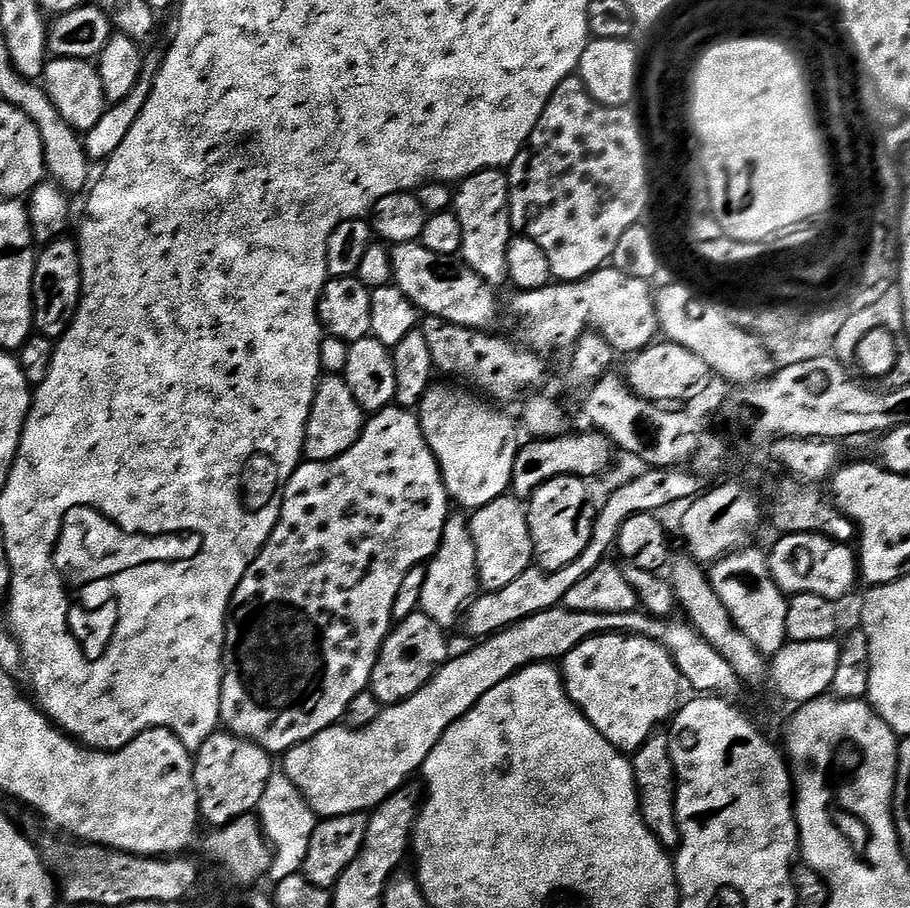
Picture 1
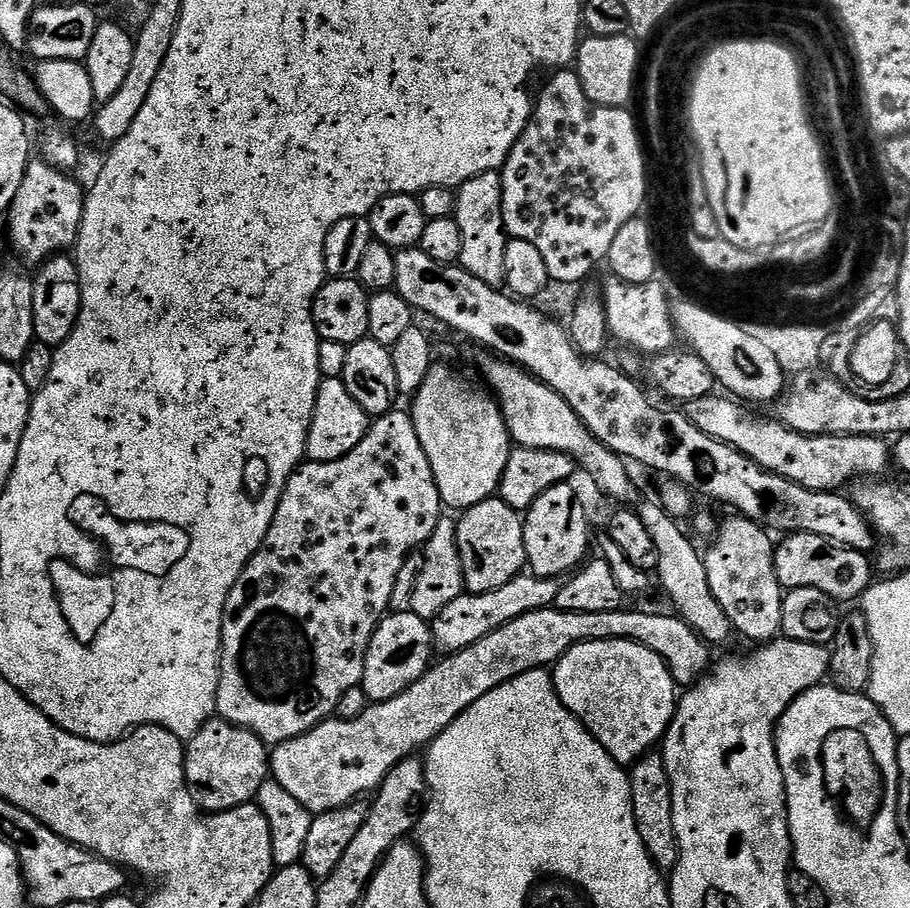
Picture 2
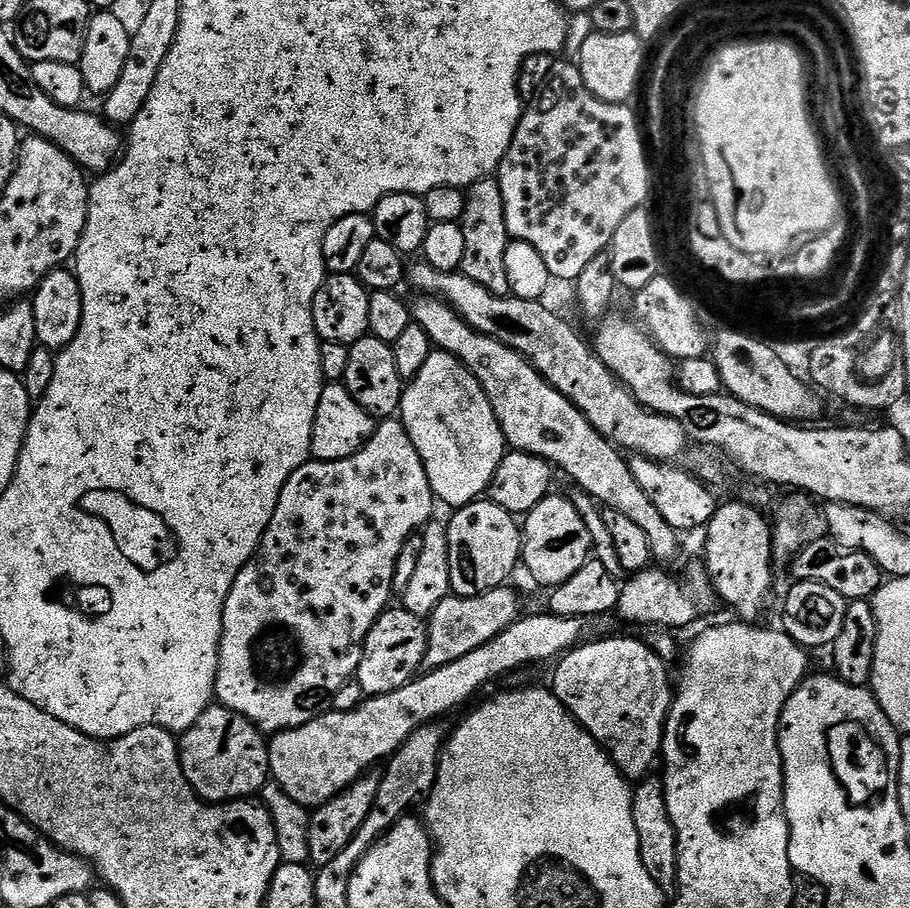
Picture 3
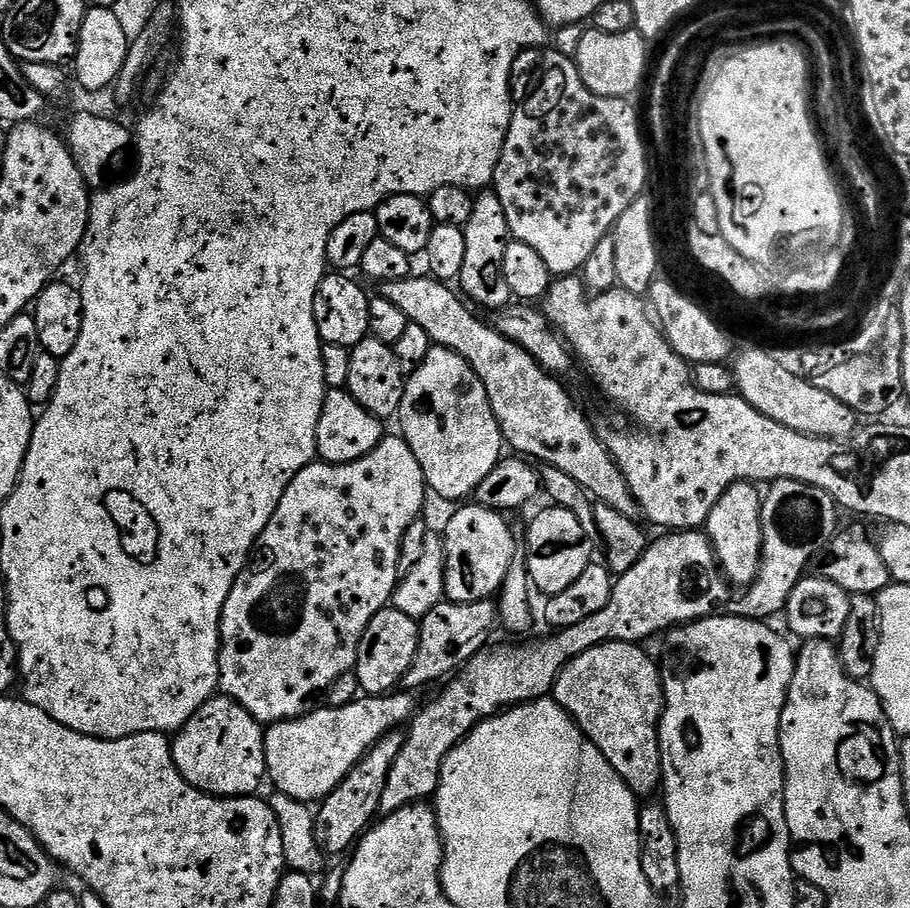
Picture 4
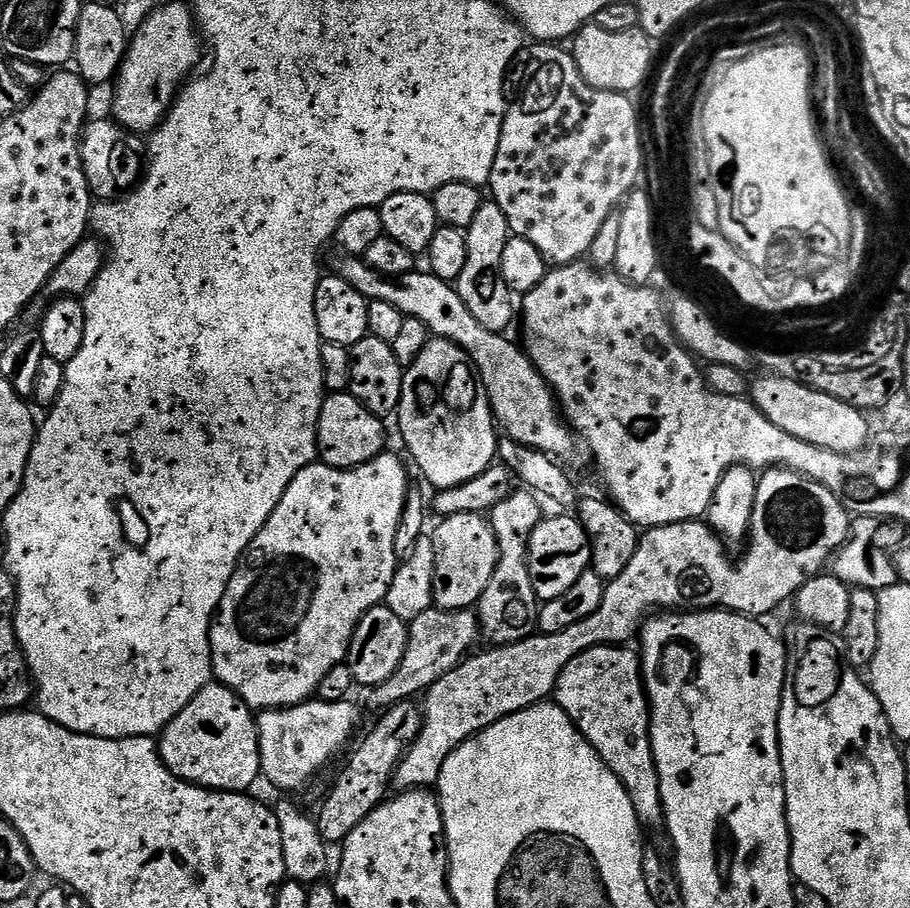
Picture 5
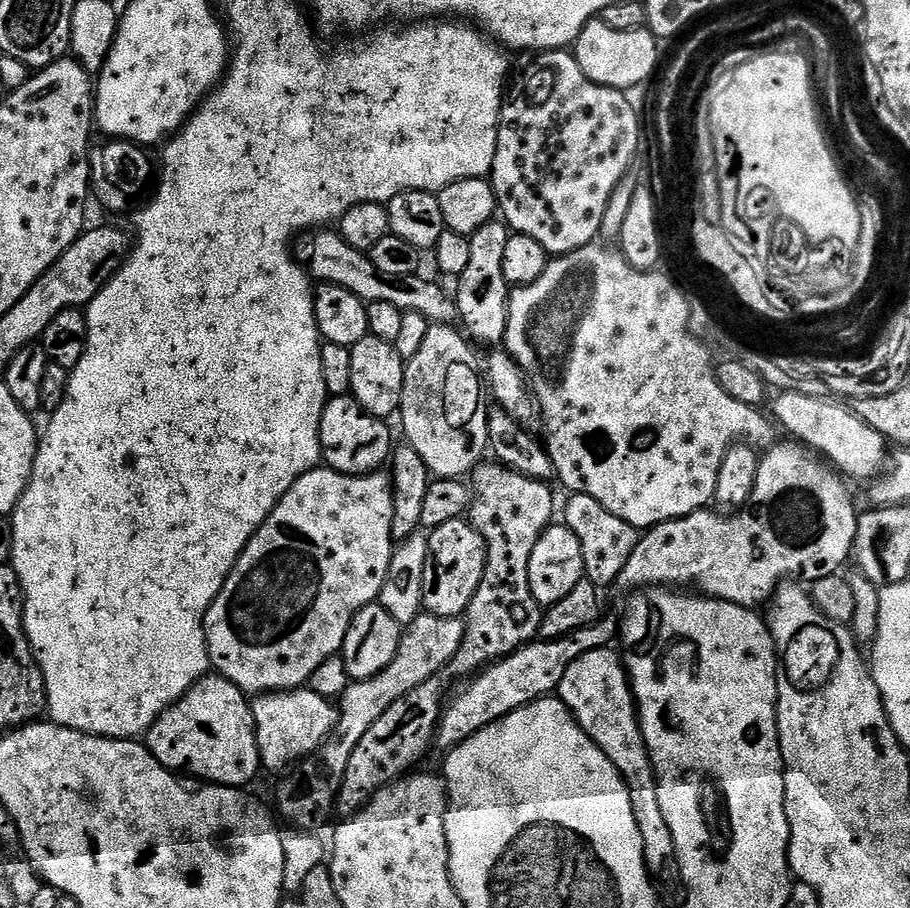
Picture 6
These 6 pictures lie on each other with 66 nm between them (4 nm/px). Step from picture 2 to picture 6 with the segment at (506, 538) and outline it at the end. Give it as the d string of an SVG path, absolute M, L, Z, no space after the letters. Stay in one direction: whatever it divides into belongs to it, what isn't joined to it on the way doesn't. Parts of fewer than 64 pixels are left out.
M464 518L431 529L427 538L426 570L422 573L423 611L435 616L463 617L464 611L470 606L470 598L474 598L478 590L478 582L482 582L486 566L484 540Z

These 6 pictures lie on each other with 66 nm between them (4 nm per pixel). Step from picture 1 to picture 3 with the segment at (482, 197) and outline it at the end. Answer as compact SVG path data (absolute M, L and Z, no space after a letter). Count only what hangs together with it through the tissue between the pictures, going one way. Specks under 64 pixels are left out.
M499 179L479 180L469 186L466 190L466 210L459 226L462 234L466 234L466 251L462 253L460 271L466 278L478 282L478 286L490 290L490 294L509 295L510 281L506 278L506 246L510 243L510 237Z

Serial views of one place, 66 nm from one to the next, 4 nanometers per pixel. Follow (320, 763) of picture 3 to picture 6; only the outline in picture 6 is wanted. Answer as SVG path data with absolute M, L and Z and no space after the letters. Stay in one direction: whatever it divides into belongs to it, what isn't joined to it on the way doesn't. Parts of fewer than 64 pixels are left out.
M307 686L294 688L290 692L265 692L257 695L251 701L251 706L260 763L272 772L283 773L297 762L319 752L336 727L338 712L333 701L322 699Z

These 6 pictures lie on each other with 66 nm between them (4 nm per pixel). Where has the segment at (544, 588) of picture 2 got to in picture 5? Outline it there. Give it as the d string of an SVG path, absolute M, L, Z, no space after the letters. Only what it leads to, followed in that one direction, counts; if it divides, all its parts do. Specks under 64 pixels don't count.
M433 606L422 610L422 614L418 614L418 618L411 620L408 625L406 654L398 670L394 670L394 674L390 674L386 682L371 689L373 702L380 710L387 710L394 704L401 704L404 700L412 700L416 695L419 697L427 693L428 688L438 682L438 678L450 674L450 670L454 670L473 651L472 643L480 635L480 618L472 608L446 610Z

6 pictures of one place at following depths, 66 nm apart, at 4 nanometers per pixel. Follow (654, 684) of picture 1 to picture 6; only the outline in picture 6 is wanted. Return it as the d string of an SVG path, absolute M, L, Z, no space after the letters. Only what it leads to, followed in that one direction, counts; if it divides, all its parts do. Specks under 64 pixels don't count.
M611 647L599 648L582 654L582 658L574 658L566 674L562 674L558 698L572 711L578 726L596 743L598 750L610 758L614 770L618 770L620 779L624 781L630 794L630 806L634 806L634 822L638 822L638 834L642 834L644 865L648 868L649 876L661 889L679 889L682 881L674 834L670 834L670 826L666 826L666 817L658 802L656 771L652 759L648 757L648 747L640 729L640 714L636 711L632 685L628 682L621 653L612 651Z

